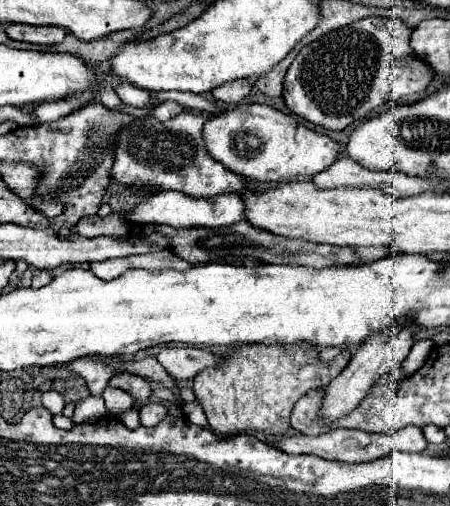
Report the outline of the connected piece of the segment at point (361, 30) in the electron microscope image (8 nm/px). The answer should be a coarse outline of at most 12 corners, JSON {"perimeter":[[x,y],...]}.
{"perimeter":[[370,16],[310,42],[286,106],[344,130],[424,92],[434,70],[400,20]]}

